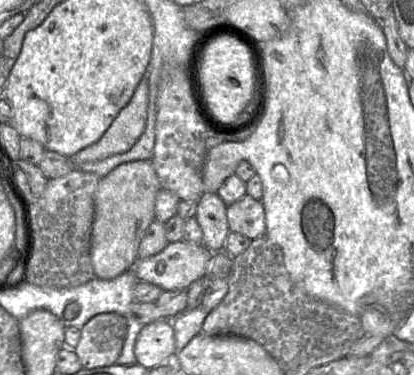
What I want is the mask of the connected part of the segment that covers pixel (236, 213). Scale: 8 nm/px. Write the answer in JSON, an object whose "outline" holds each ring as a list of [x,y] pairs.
{"outline":[[[246,194],[227,207],[227,219],[231,232],[242,234],[251,240],[265,237],[265,210],[262,200]]]}

